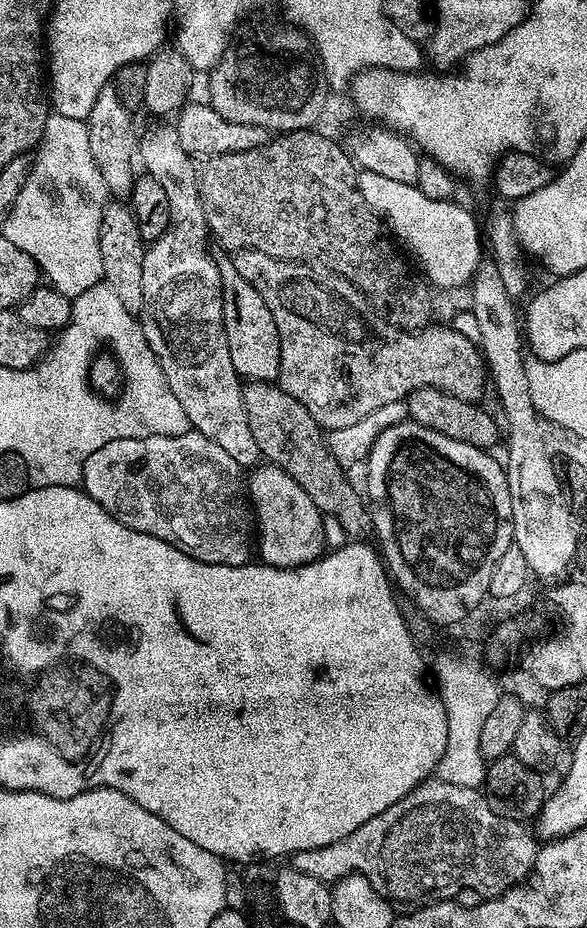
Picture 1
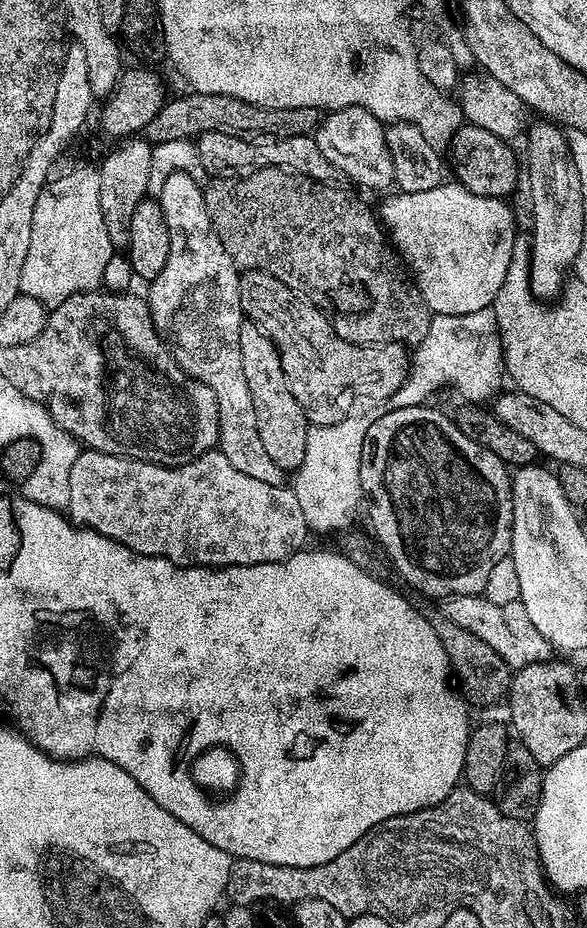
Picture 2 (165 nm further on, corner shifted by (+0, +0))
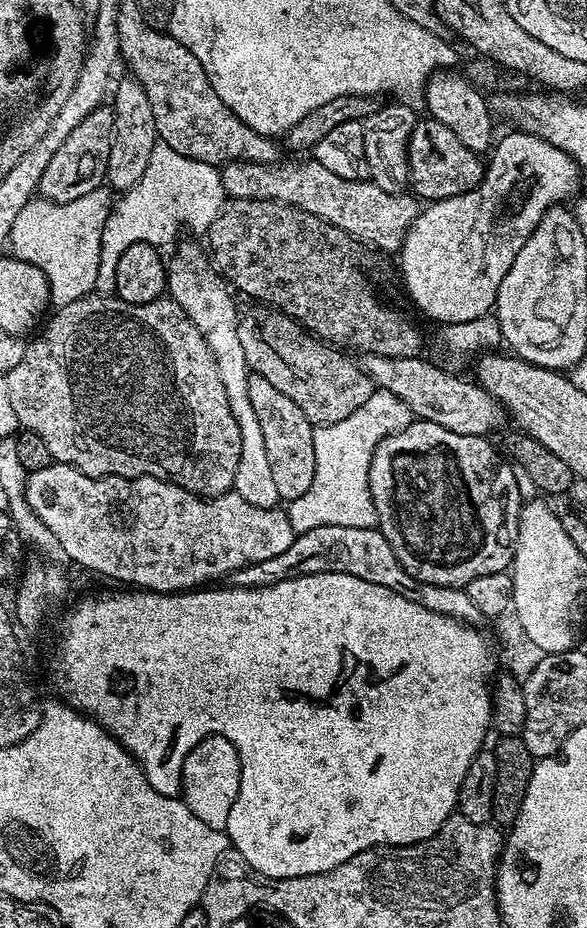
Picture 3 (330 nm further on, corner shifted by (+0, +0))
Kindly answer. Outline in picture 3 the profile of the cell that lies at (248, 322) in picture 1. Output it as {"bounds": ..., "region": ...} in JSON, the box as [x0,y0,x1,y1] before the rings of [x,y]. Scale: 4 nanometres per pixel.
{"bounds":[246,375,314,502],"region":[[[249,375],[246,395],[249,396],[250,406],[254,406],[254,414],[262,426],[266,459],[270,462],[270,470],[281,501],[291,502],[302,498],[302,494],[306,494],[306,490],[314,486],[314,425],[291,398],[286,398],[282,390],[270,386],[266,378]]]}

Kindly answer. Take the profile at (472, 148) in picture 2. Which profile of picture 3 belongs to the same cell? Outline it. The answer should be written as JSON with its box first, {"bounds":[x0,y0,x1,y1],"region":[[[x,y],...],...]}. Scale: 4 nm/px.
{"bounds":[408,118,486,202],"region":[[[431,118],[421,119],[414,128],[409,138],[408,162],[408,184],[413,188],[411,191],[424,202],[445,200],[477,191],[486,179],[486,164],[477,152],[470,150],[470,146],[466,146],[466,142],[462,142],[454,130]]]}

